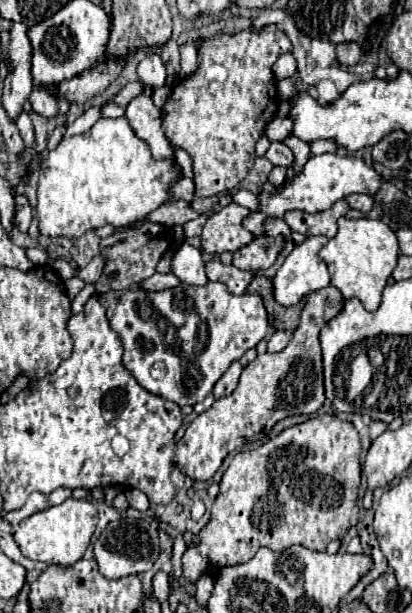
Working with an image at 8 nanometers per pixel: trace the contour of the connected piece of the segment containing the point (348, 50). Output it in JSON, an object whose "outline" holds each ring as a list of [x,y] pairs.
{"outline":[[[345,42],[337,46],[337,60],[343,66],[355,66],[362,55],[363,52],[357,42]]]}

